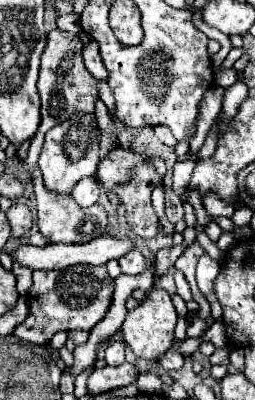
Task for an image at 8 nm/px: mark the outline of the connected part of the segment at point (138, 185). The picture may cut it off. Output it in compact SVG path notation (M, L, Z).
M115 149L111 151L103 163L97 169L97 179L103 185L105 191L115 191L121 197L121 205L125 207L125 215L127 215L127 225L135 227L133 231L139 229L155 229L159 231L159 219L153 211L151 205L151 191L161 183L161 177L157 175L157 171L153 167L149 167L143 159L145 155L139 151L125 151L125 149Z

